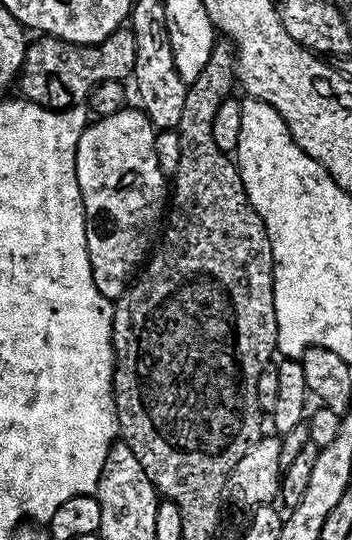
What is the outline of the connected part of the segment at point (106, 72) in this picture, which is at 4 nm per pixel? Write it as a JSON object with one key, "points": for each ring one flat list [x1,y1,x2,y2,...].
{"points":[[122,26,116,32,112,32,107,39,98,44,68,44,66,40,60,40,48,34,36,37,37,41,30,43,25,50,25,60,19,71,19,85,24,95,33,104,54,110,64,110,74,106,81,106,88,101,89,92,97,84,108,80,128,81,133,75,135,66,135,38,128,27]]}

